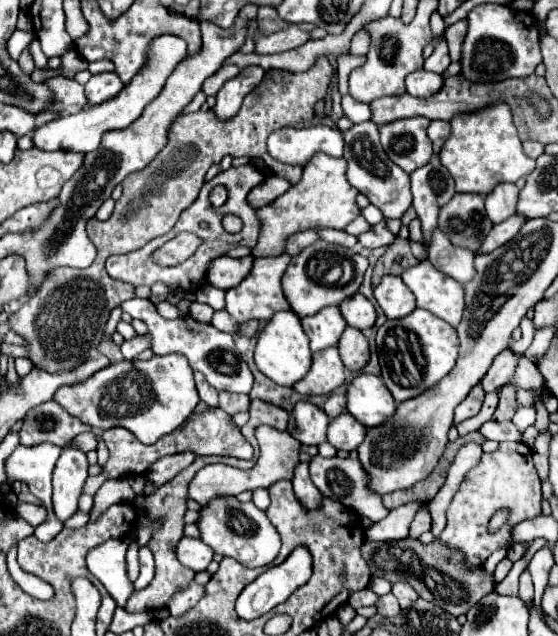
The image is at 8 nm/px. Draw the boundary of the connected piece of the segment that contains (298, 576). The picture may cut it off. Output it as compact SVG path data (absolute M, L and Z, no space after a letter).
M297 546L285 562L277 564L277 566L271 566L269 570L265 570L257 580L253 580L243 592L241 596L237 598L237 614L241 618L259 618L267 612L271 612L277 604L285 602L291 592L299 586L303 586L309 578L311 578L311 572L313 572L313 558L309 554L309 550L305 546Z

